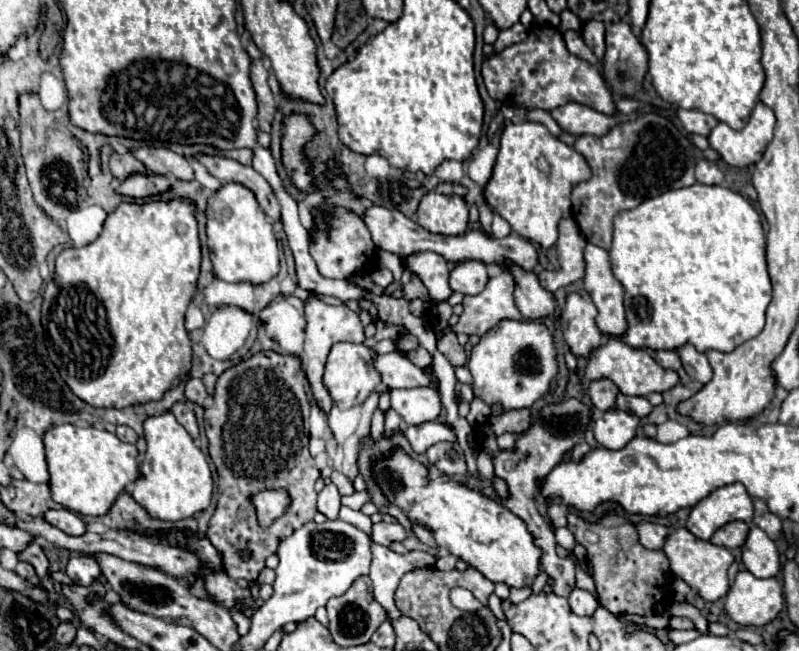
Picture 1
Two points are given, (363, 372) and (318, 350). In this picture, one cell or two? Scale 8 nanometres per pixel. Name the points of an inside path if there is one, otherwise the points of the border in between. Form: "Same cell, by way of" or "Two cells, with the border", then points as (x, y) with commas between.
Two cells, with the border (333, 407), (332, 398), (329, 397), (328, 390), (325, 389), (322, 380), (329, 351), (334, 344), (340, 342), (364, 343)

